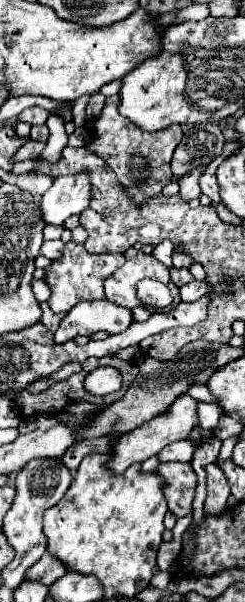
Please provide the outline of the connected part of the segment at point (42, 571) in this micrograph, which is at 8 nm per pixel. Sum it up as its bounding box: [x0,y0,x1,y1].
[27,553,67,585]

